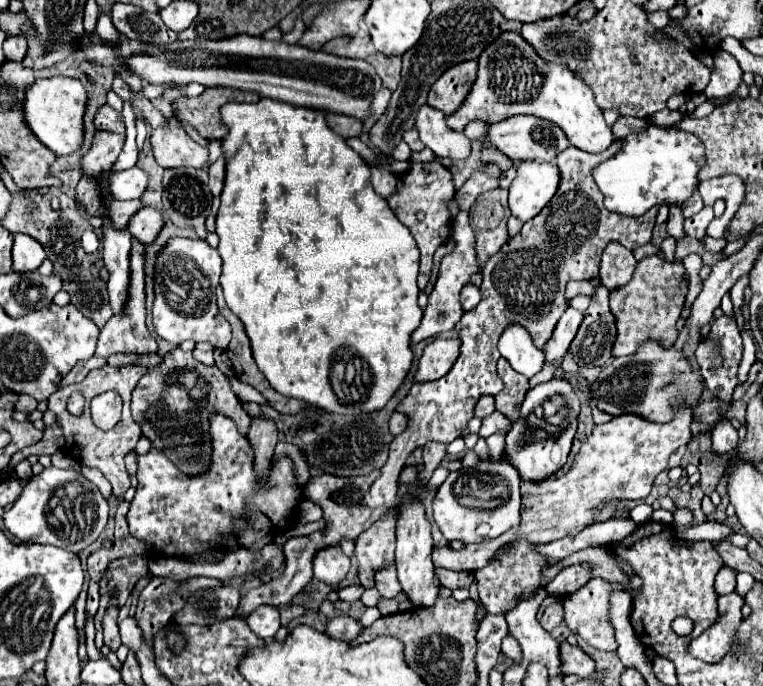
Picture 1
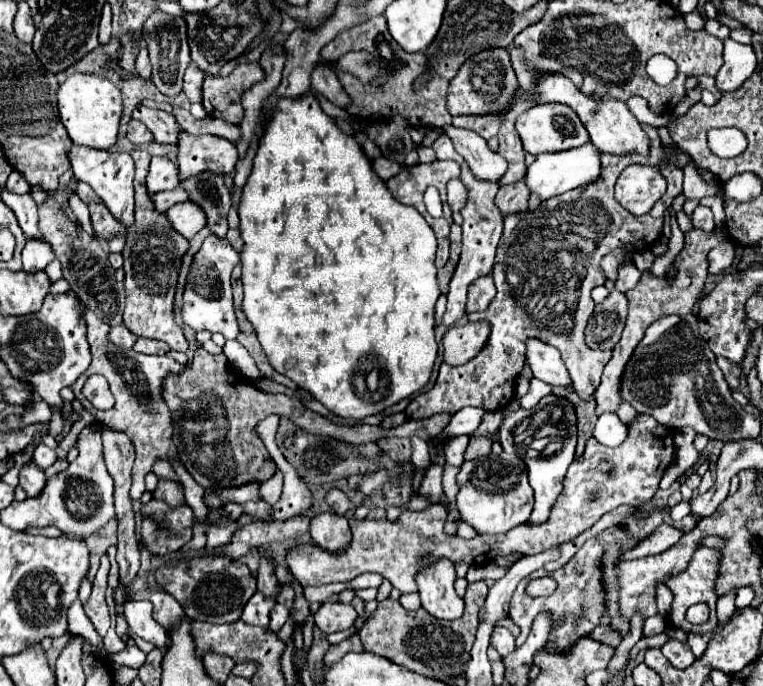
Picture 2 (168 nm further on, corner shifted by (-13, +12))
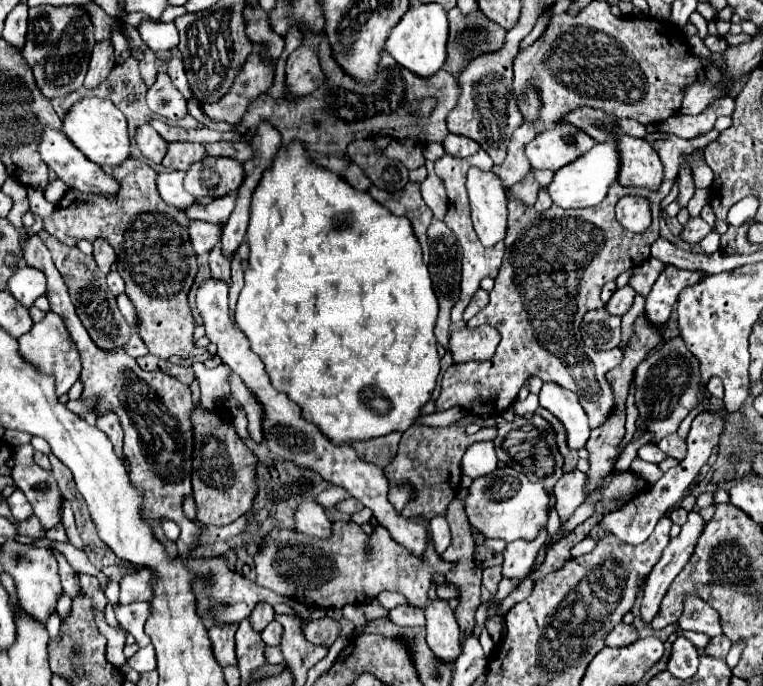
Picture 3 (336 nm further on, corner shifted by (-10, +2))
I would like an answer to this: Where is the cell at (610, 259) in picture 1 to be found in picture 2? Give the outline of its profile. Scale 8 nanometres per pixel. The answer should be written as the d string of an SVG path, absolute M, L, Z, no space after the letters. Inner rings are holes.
M626 263L626 265L622 265L620 271L618 271L618 279L616 279L616 285L614 285L614 287L616 287L620 293L626 293L626 291L634 289L638 281L640 281L640 271L636 269L634 263Z

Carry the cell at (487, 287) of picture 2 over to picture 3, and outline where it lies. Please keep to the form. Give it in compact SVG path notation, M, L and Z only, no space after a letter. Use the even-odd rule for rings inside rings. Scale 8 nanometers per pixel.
M479 289L479 291L473 295L471 303L467 305L463 319L465 319L465 321L469 321L473 315L477 315L481 309L485 309L485 307L487 307L487 303L489 303L489 293L487 293L487 291L483 291L483 289Z

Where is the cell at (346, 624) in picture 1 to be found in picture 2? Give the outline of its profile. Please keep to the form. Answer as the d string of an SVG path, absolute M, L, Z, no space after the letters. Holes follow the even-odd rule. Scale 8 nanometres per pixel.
M326 601L314 615L314 621L316 621L316 627L328 635L328 633L336 633L336 631L344 631L344 629L352 627L356 617L358 617L358 613L354 611L352 605Z

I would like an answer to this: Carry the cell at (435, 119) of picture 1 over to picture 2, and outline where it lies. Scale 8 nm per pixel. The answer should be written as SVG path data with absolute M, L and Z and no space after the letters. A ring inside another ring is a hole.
M452 125L444 127L444 133L454 141L456 151L466 159L476 179L490 183L498 183L498 179L502 179L508 163L506 159L502 159L502 155L490 151L480 135L476 135L474 131L456 129Z

